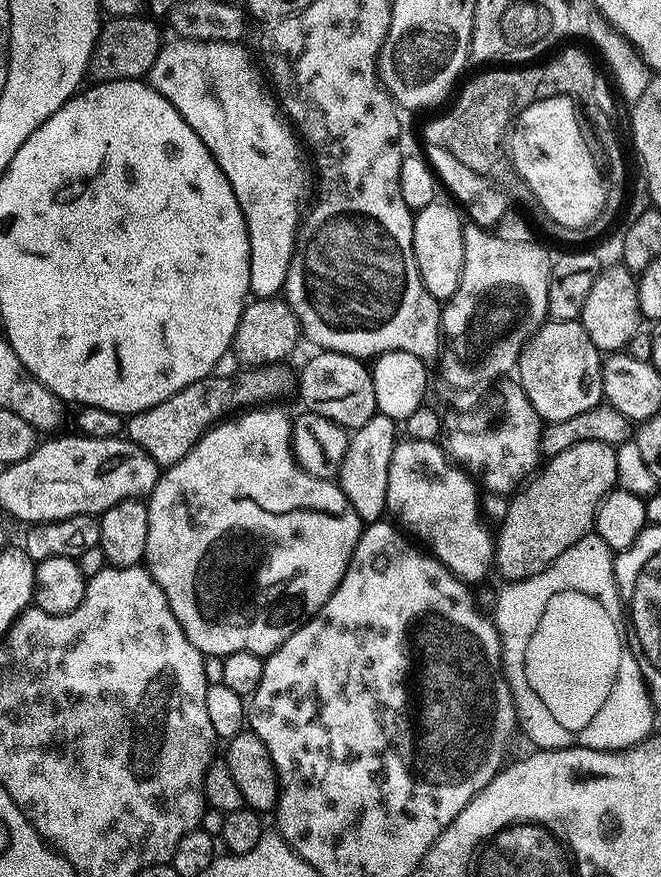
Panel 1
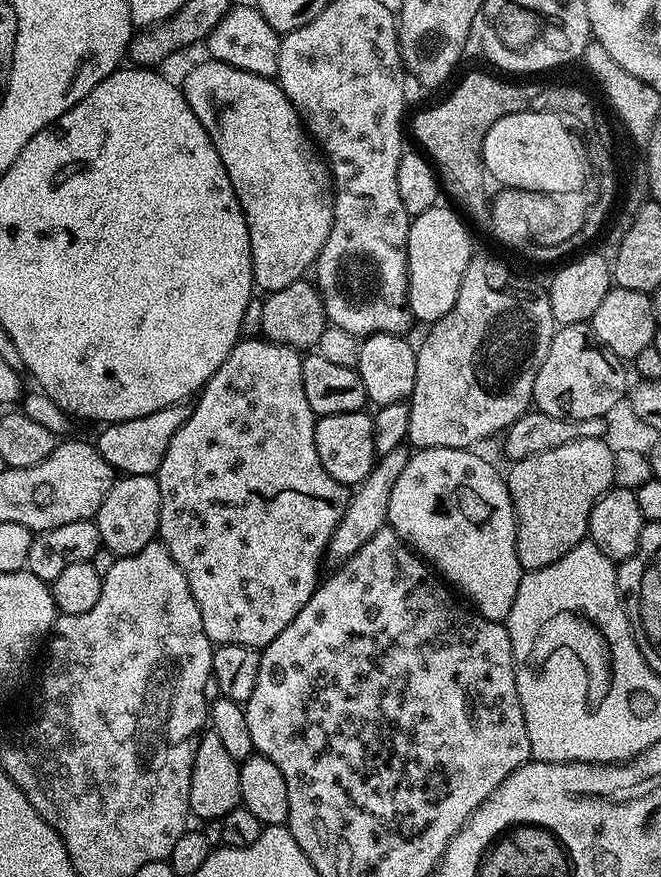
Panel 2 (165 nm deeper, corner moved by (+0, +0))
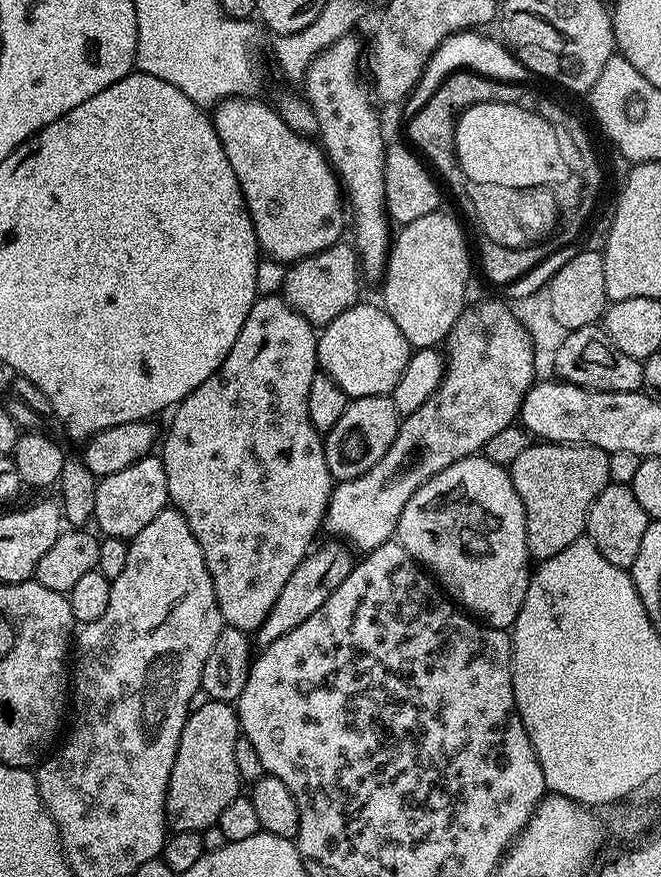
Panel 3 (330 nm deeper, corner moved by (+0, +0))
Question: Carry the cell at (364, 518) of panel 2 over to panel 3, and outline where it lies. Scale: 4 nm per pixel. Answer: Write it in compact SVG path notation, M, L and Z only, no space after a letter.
M335 538L327 542L329 544L322 545L320 549L317 547L309 551L298 570L290 574L286 586L282 586L282 594L278 594L278 602L274 602L274 610L270 610L264 625L254 633L257 645L266 646L282 638L282 634L290 634L294 626L302 626L302 622L306 622L306 618L310 618L310 614L314 614L314 610L318 610L318 606L322 606L322 602L326 602L326 598L330 598L330 594L334 594L334 590L338 590L342 582L346 582L346 574L350 574L354 563L353 549Z

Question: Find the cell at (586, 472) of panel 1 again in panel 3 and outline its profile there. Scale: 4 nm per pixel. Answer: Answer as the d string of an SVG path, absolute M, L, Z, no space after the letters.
M532 442L523 454L518 454L510 465L514 490L518 490L518 498L522 498L522 506L526 514L526 546L529 557L539 562L546 558L554 558L570 546L579 536L585 535L588 527L590 506L604 487L610 483L608 478L608 453L601 448L589 448L574 444L557 444L555 442Z

